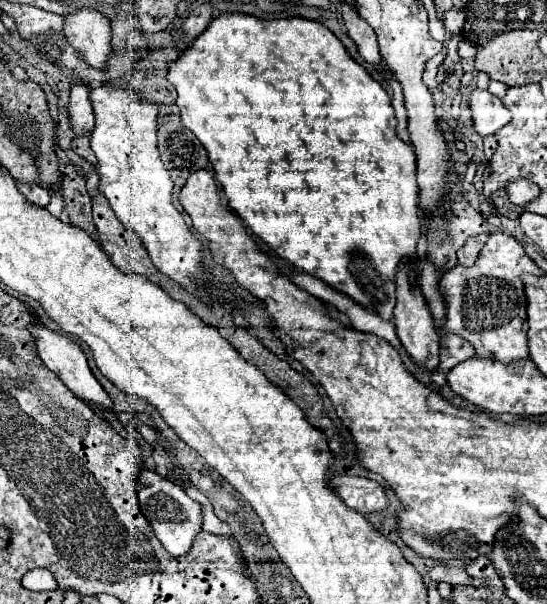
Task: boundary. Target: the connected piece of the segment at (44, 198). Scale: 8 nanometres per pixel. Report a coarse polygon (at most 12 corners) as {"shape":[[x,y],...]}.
{"shape":[[17,185],[19,193],[37,207],[47,207],[49,191],[37,185]]}

